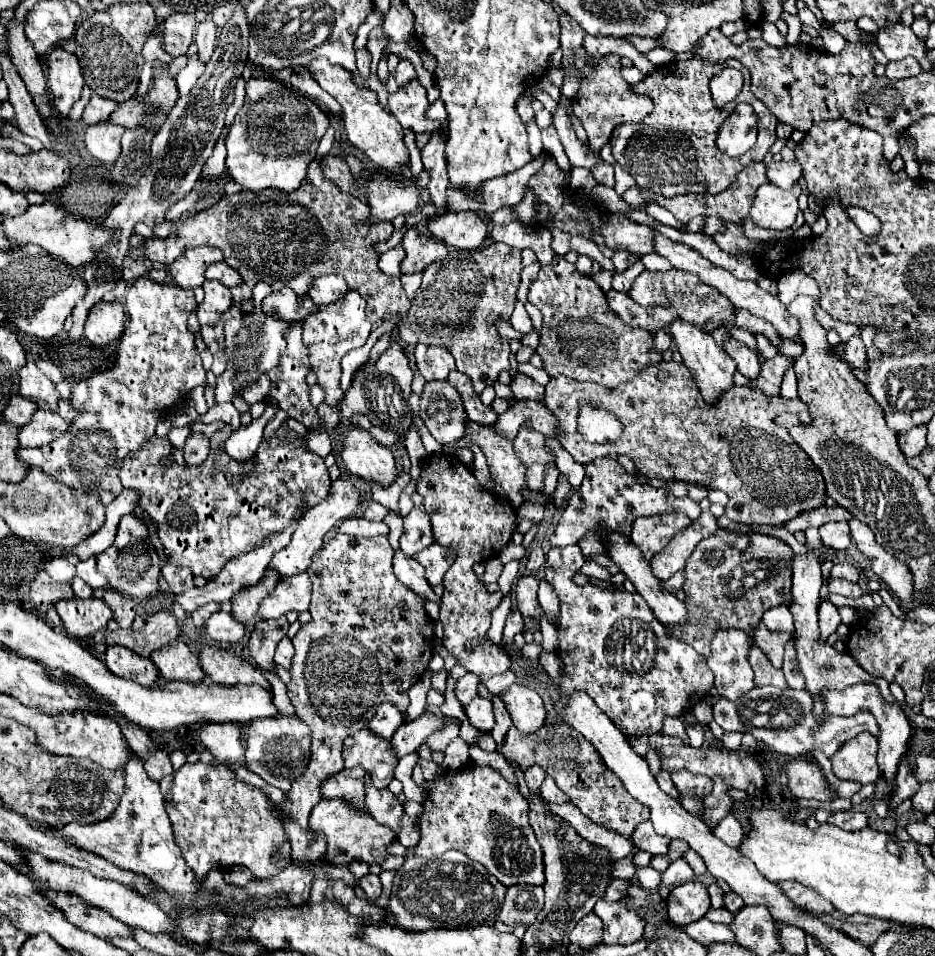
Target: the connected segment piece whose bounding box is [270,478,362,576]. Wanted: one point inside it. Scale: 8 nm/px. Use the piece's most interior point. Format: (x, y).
(344, 501)

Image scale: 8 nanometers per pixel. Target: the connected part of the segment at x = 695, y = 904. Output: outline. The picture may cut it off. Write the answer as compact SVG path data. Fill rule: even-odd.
M686 882L668 896L668 916L674 924L686 926L700 920L710 910L710 896L704 884Z

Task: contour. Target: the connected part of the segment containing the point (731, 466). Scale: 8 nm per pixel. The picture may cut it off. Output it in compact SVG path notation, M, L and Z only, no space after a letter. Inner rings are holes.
M640 372L616 388L556 376L546 384L544 404L558 418L562 448L576 462L588 464L606 454L626 454L646 478L684 480L702 488L724 490L730 498L726 516L734 522L784 524L800 512L820 508L826 498L818 468L790 440L786 428L774 422L774 416L794 412L808 424L808 408L798 398L766 398L758 388L732 384L714 404L708 404L692 372ZM580 402L598 404L616 414L626 426L622 438L604 448L586 442L576 430Z

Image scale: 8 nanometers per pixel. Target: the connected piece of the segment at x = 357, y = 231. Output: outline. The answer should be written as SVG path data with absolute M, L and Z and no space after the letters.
M312 160L308 176L298 190L244 190L236 196L222 196L212 208L180 220L166 238L146 238L142 248L128 244L126 256L146 256L152 262L170 264L190 248L220 248L224 260L242 276L242 284L230 288L234 296L252 294L252 288L260 280L274 284L274 280L290 280L298 274L314 278L342 274L348 290L360 292L360 296L368 302L365 314L376 328L386 314L407 314L410 302L400 278L380 272L380 256L372 250L372 244L380 242L380 236L390 236L394 226L392 222L378 222L372 226L362 224L368 222L368 214L366 202L334 188L332 180L328 180L322 172L322 162Z

